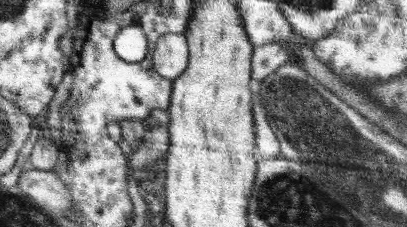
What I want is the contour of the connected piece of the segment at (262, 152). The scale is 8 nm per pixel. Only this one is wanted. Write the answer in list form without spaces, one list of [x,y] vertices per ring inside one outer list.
[[[260,100],[254,104],[254,150],[260,160],[274,160],[280,156],[280,142],[274,136],[272,126],[266,122],[264,108],[258,102]]]

